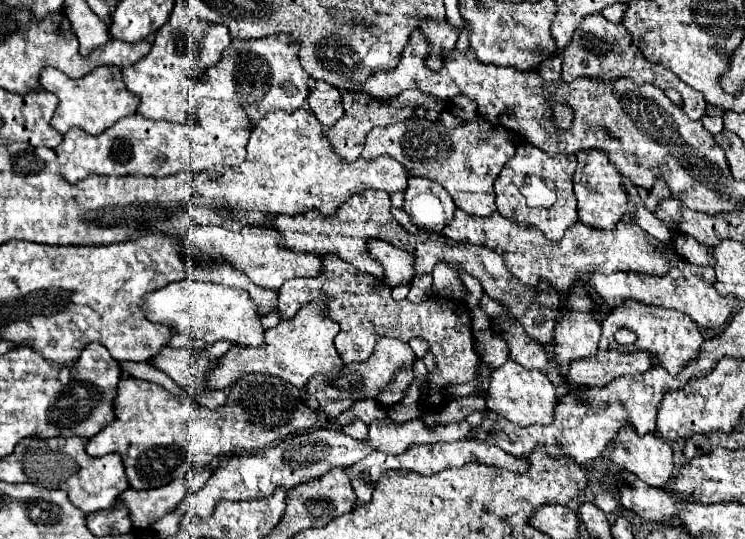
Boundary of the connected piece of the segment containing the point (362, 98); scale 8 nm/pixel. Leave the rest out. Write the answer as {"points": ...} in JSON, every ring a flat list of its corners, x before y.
{"points":[[365,94,343,96,345,116,323,132,341,160,357,160,367,132,375,126,389,126,389,102,393,100,379,100]]}

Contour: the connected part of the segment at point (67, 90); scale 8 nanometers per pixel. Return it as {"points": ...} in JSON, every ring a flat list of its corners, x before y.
{"points":[[101,66,77,80,63,76,63,72,55,68,45,68,41,74,41,84,45,90,51,90,59,98,59,106,55,110,55,116,51,118,51,126,61,134,65,134,69,128,81,128,89,134,101,134,123,116,135,112,139,106,139,98,125,88,121,70,113,66]]}

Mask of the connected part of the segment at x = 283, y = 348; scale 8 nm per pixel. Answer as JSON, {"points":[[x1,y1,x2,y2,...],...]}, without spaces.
{"points":[[323,298,315,300,313,304,303,306,293,320,279,322,275,328,265,332,265,348,251,348,251,346,233,346,223,358,219,358,211,370,207,372,207,388,211,390,225,390,235,384,235,380,243,378,245,374,259,374,259,376,275,376,281,378,297,388,305,388,307,380,317,372,329,372,341,366,341,358,333,346,333,338,339,334,339,324,325,318,325,304]]}

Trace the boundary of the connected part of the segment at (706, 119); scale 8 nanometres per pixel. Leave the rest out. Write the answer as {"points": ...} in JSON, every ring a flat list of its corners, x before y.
{"points":[[705,114,705,116,701,118,701,124,703,124,711,134,719,134,719,132,723,130,723,118,721,118,719,114,713,114,713,116]]}

